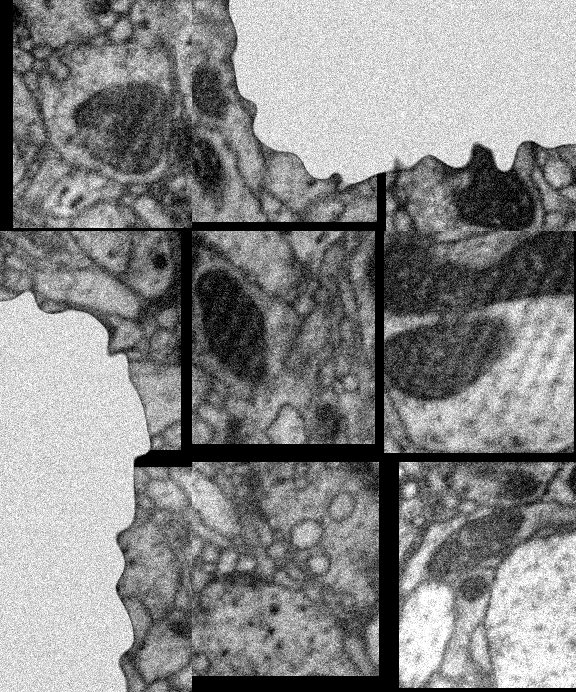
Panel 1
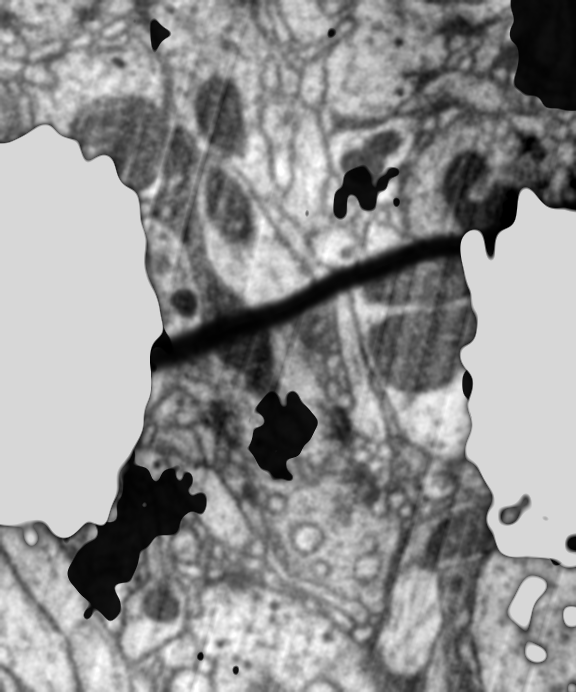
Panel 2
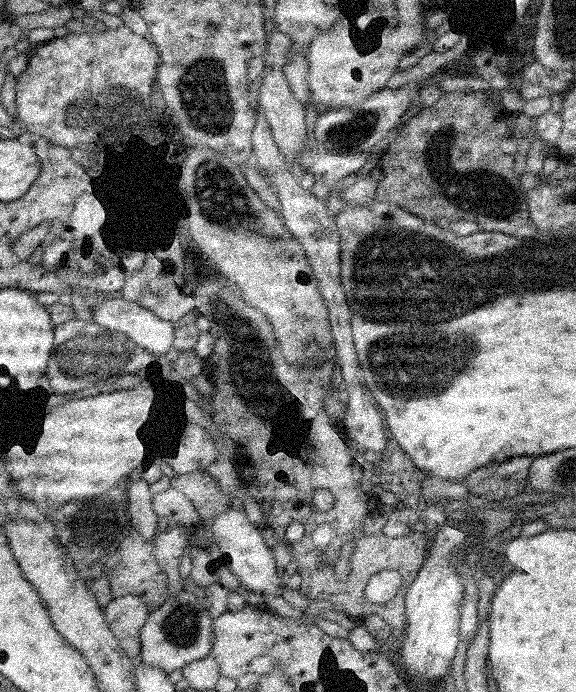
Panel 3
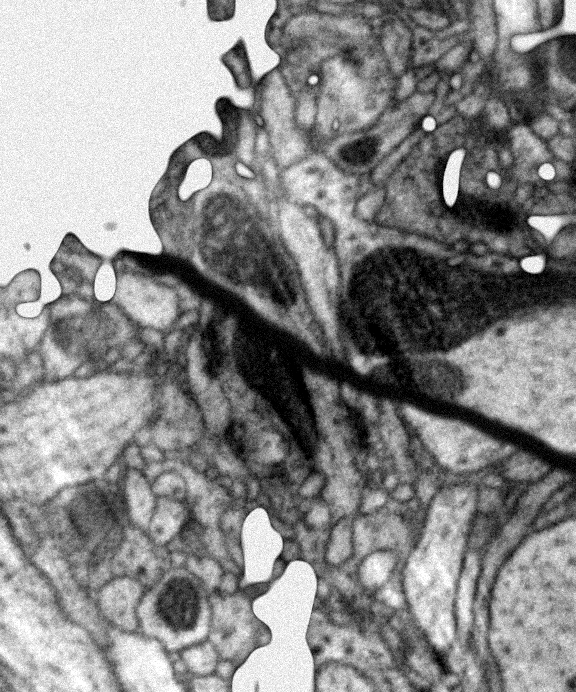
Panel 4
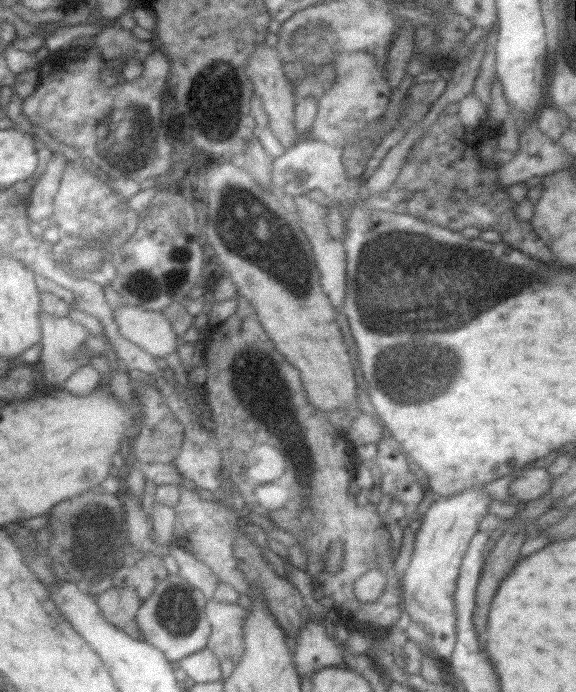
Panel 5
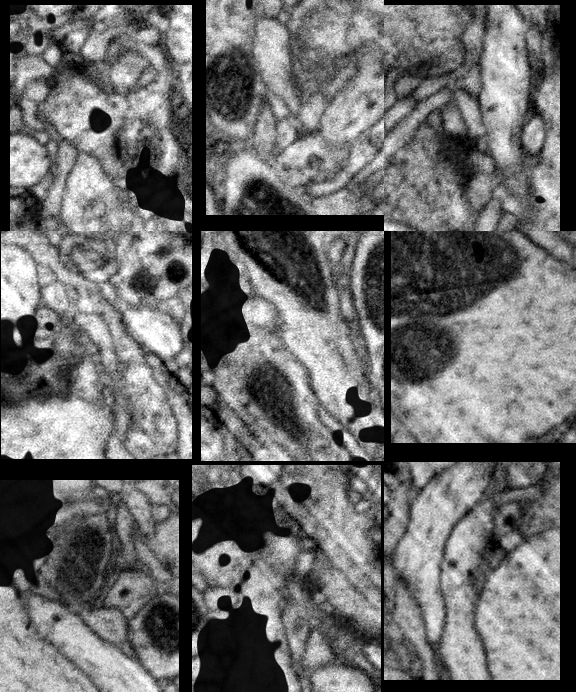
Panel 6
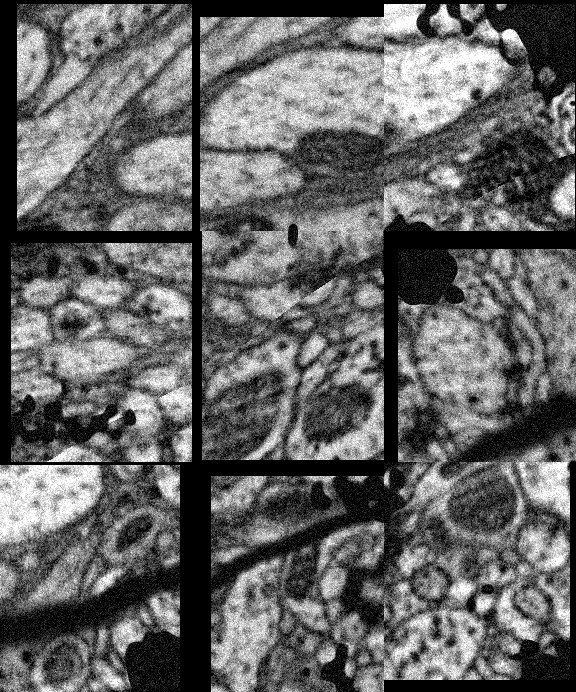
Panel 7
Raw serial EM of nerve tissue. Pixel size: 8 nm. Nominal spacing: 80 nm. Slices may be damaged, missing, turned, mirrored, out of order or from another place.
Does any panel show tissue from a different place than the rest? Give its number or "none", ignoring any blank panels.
7

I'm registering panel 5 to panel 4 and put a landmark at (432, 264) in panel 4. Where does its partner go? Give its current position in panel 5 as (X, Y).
(438, 249)

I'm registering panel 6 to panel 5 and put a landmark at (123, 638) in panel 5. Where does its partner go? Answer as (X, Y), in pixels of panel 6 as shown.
(110, 656)

